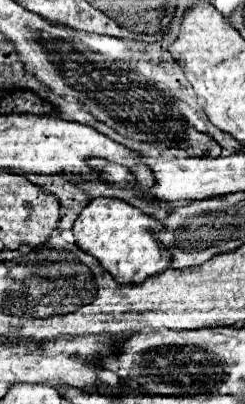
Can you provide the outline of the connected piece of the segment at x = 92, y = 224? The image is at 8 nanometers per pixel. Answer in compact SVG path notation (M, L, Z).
M114 197L92 199L74 223L76 245L94 255L102 263L102 267L120 283L140 283L148 275L156 275L170 267L172 255L170 249L158 241L160 231L162 225L158 223L158 219Z

